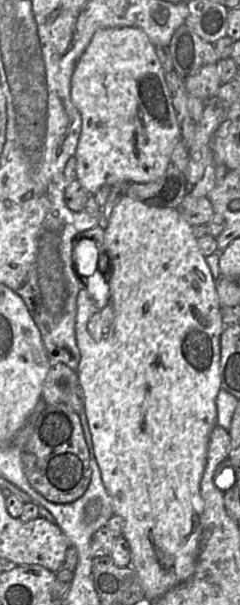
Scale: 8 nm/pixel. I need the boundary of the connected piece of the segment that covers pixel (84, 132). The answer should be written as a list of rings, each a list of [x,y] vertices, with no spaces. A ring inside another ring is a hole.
[[[121,26],[97,30],[75,64],[70,96],[81,118],[75,151],[76,177],[89,194],[95,194],[103,185],[152,182],[165,173],[172,151],[181,140],[180,117],[174,109],[155,46],[141,28]]]

